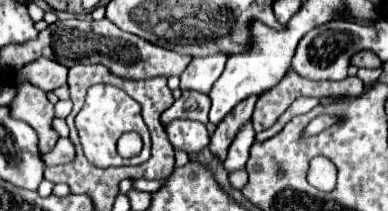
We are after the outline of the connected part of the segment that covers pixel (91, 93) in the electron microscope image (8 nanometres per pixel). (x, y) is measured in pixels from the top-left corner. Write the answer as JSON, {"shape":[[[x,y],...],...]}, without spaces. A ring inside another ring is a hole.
{"shape":[[[94,84],[92,88],[88,88],[86,94],[86,102],[82,106],[82,110],[76,114],[74,118],[78,134],[80,134],[80,142],[84,148],[84,154],[88,158],[90,164],[98,166],[98,168],[108,168],[108,166],[126,166],[126,164],[142,164],[150,158],[150,132],[142,120],[140,114],[140,104],[136,100],[132,100],[124,90],[110,86],[110,84]],[[124,132],[138,132],[144,140],[144,148],[138,156],[134,158],[122,158],[116,152],[116,142]]]}

